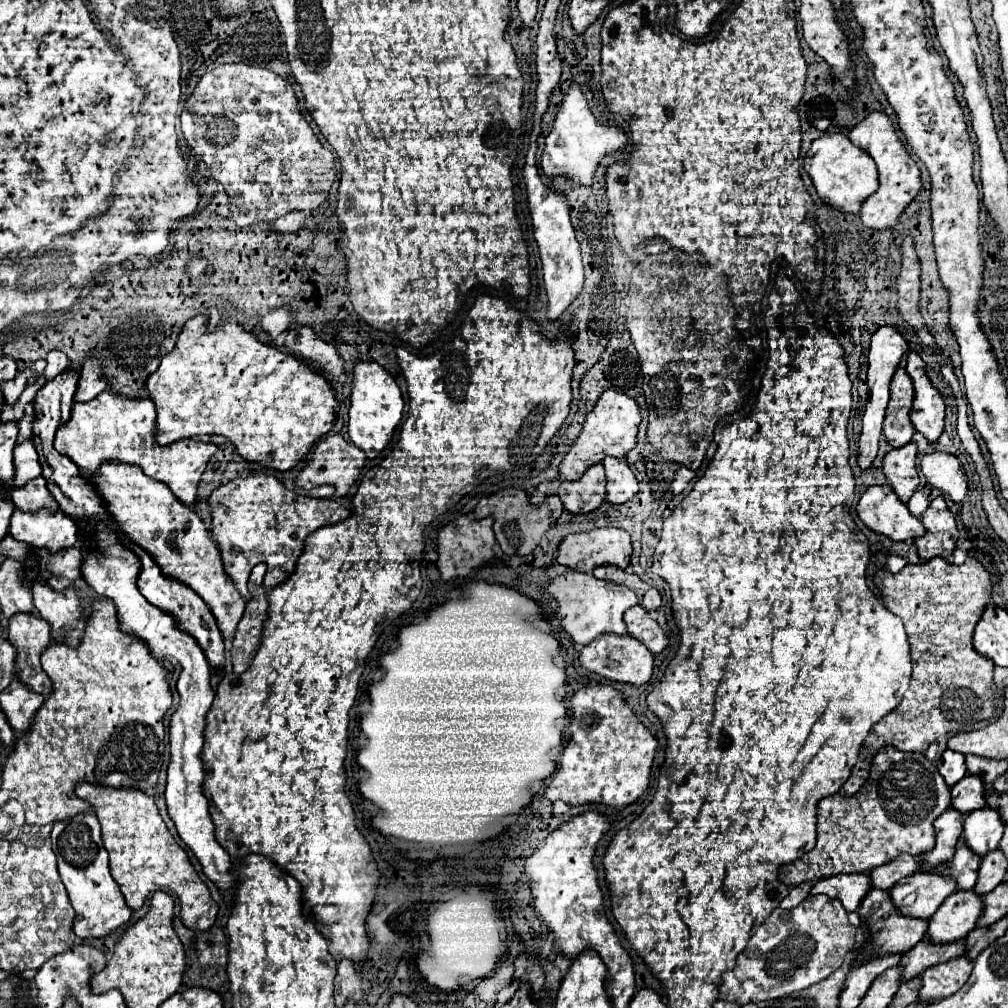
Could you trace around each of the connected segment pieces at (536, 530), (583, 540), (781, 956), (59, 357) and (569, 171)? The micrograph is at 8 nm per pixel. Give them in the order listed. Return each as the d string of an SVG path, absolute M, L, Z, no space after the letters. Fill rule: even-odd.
M504 488L504 490L498 490L496 494L480 498L480 502L474 508L474 516L480 520L480 518L492 514L494 516L494 534L496 534L496 540L498 540L502 552L508 556L512 556L512 554L526 556L540 544L540 538L552 526L552 522L556 522L560 518L562 510L564 510L564 506L558 496L548 496L540 506L534 506L528 502L528 494L522 488Z
M596 528L590 532L568 534L558 546L558 562L578 570L592 572L596 566L610 564L626 568L630 564L630 534L620 528Z
M808 896L792 910L776 908L736 958L736 966L720 976L718 998L744 1006L782 998L828 978L856 944L856 926L846 916L842 904L828 896Z
M52 350L48 356L46 356L46 370L44 370L44 378L46 380L52 380L56 378L58 374L62 374L64 370L68 370L70 362L68 362L68 356L64 352L58 352L58 350Z
M572 82L564 92L562 102L558 104L552 130L546 136L546 146L542 154L542 170L546 176L568 176L580 184L592 184L592 174L600 164L600 156L606 152L616 152L626 144L626 134L618 126L604 126L592 114L588 100L578 82Z

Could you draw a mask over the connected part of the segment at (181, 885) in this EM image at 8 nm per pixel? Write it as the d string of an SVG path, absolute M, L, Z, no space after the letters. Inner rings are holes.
M80 782L76 786L76 796L92 804L102 824L102 840L110 854L112 876L116 882L120 882L126 904L132 910L140 910L148 894L156 892L156 888L168 888L174 890L182 904L180 916L186 928L194 932L206 932L212 928L218 906L212 900L208 886L200 880L198 872L190 864L186 850L178 846L168 832L154 798L140 790L112 790L88 782Z

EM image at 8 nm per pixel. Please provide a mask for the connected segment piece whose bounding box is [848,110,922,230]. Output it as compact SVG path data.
M870 110L866 114L866 118L862 122L858 122L848 138L860 146L862 150L866 150L876 166L878 166L878 172L880 172L880 186L878 190L868 196L864 202L862 202L862 208L860 208L860 218L864 222L864 226L872 228L872 230L886 230L886 228L892 228L898 220L898 216L904 212L904 208L914 200L914 196L918 194L920 190L920 168L916 166L916 162L912 160L912 156L906 152L906 146L902 144L902 140L898 138L896 130L894 130L894 124L890 120L890 116L886 116L884 112L880 110Z

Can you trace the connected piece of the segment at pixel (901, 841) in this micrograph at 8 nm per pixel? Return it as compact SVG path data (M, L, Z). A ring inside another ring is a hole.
M884 746L872 760L868 780L860 786L860 790L854 796L834 794L820 800L816 846L796 862L780 866L778 880L786 886L798 886L802 882L816 882L820 878L828 878L842 872L870 872L876 866L892 862L898 856L898 852L906 852L912 856L928 852L934 848L936 842L936 832L932 824L946 808L950 808L950 788L946 786L938 768L924 754L900 752L892 746Z

